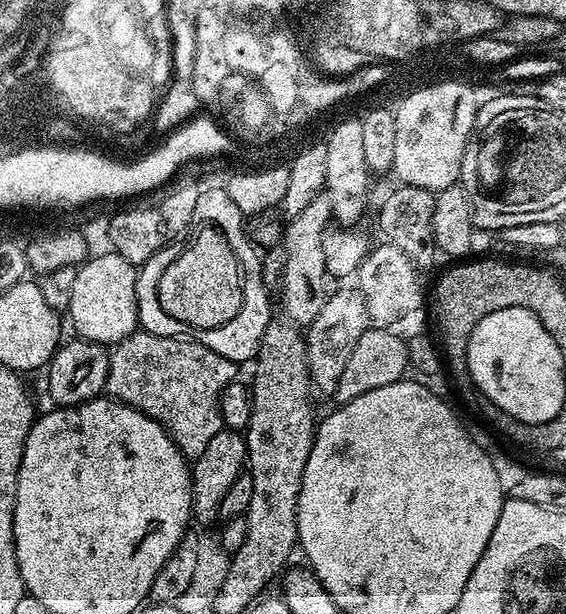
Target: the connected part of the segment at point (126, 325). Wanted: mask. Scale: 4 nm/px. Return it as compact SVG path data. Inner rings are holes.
M118 254L96 255L84 260L76 268L74 293L70 293L70 305L66 312L72 318L72 327L81 339L95 343L115 345L121 343L138 327L136 308L137 268Z

